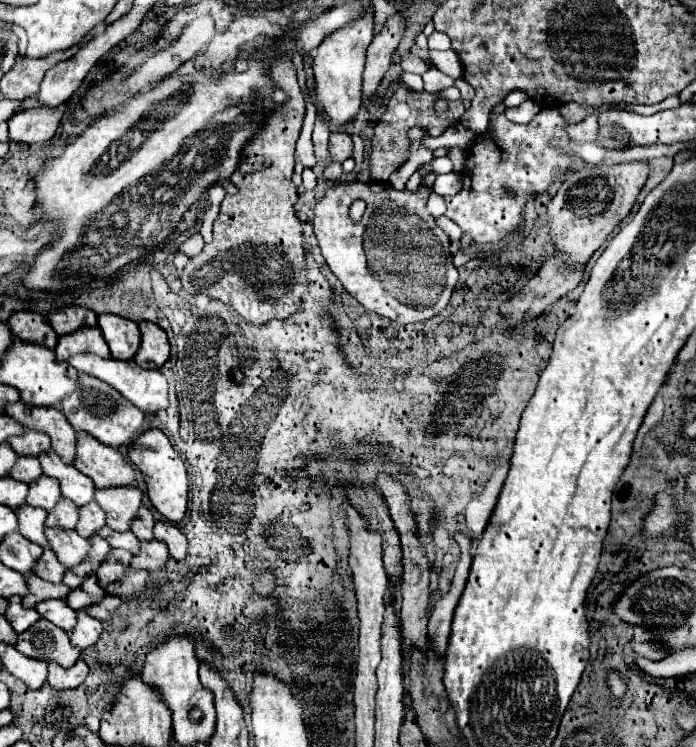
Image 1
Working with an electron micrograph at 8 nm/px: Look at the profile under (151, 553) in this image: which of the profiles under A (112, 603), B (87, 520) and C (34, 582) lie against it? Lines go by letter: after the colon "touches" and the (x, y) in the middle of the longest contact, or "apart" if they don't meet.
A: apart
B: apart
C: apart

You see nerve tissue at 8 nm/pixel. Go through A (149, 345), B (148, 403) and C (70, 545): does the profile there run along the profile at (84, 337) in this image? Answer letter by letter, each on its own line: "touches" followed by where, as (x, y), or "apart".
A: apart
B: touches (88, 353)
C: apart

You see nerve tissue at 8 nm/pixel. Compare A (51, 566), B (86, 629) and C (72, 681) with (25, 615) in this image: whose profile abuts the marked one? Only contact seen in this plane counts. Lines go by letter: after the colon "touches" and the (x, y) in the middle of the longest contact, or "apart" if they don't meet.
A: apart
B: apart
C: apart

